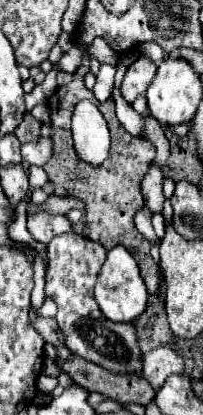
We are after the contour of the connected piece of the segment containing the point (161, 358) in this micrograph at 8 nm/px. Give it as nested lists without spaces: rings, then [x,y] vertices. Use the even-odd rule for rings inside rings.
[[[159,346],[153,348],[151,352],[147,352],[143,356],[145,366],[143,366],[143,374],[149,380],[149,384],[153,384],[153,390],[157,392],[161,388],[161,384],[167,380],[167,376],[171,374],[183,374],[183,358],[169,346]]]

